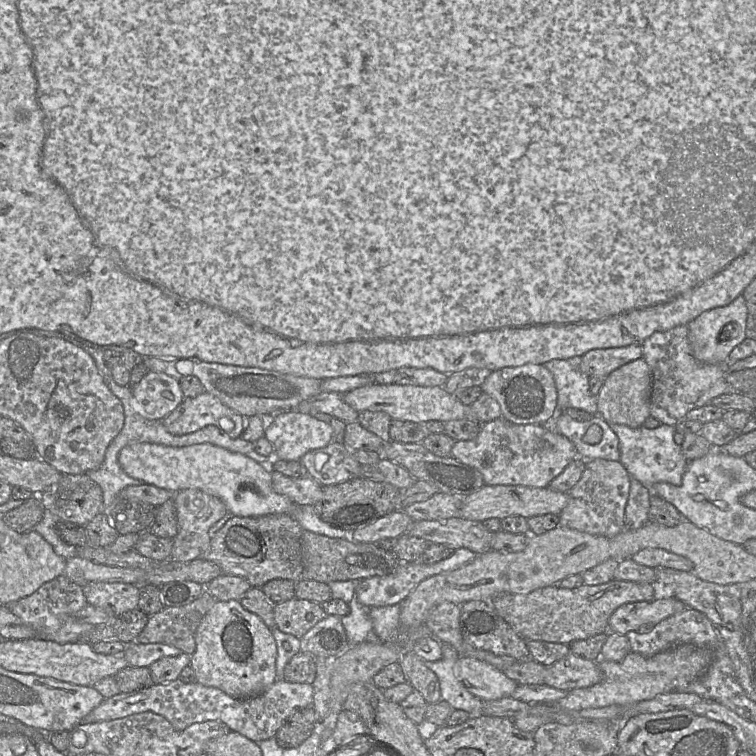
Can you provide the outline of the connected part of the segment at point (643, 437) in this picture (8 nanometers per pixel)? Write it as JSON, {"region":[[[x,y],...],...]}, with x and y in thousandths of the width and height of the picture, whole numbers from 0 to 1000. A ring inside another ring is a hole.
{"region":[[[806,561],[819,581],[820,611],[852,643],[861,646],[872,638],[899,642],[910,610],[906,607],[901,590],[893,586],[893,563],[874,561],[866,567],[852,563],[836,566],[823,561]]]}

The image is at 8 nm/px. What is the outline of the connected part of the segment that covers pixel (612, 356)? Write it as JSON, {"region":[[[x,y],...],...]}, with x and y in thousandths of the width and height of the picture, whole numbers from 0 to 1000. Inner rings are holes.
{"region":[[[837,454],[828,458],[790,460],[769,471],[770,489],[778,499],[800,501],[820,484],[849,472],[849,456]]]}

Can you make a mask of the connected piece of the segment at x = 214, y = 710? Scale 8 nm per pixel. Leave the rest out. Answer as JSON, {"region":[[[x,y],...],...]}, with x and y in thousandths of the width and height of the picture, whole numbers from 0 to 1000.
{"region":[[[237,898],[213,905],[202,905],[177,915],[155,918],[142,923],[123,938],[107,958],[146,954],[188,942],[202,942],[216,947],[230,964],[241,967],[249,960],[271,955],[292,954],[302,963],[325,976],[343,981],[362,975],[376,952],[389,940],[413,934],[414,910],[405,903],[385,903],[365,899],[347,918],[327,923],[310,923],[288,910],[270,907],[262,902],[243,903]]]}

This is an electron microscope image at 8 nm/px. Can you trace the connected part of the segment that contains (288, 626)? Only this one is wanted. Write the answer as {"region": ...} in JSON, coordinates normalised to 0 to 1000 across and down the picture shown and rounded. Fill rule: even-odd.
{"region":[[[390,790],[364,799],[361,810],[365,829],[394,845],[433,815],[425,799]]]}

